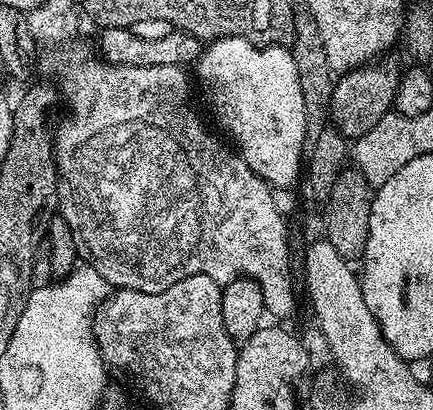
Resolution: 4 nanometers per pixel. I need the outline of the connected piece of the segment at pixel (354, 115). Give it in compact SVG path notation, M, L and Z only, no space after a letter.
M378 59L368 65L362 65L360 69L350 69L333 82L329 121L332 128L339 130L347 139L367 135L367 131L371 131L371 127L375 127L375 123L379 123L379 119L383 119L383 115L393 109L402 70L397 69L395 62L385 60L389 59Z

